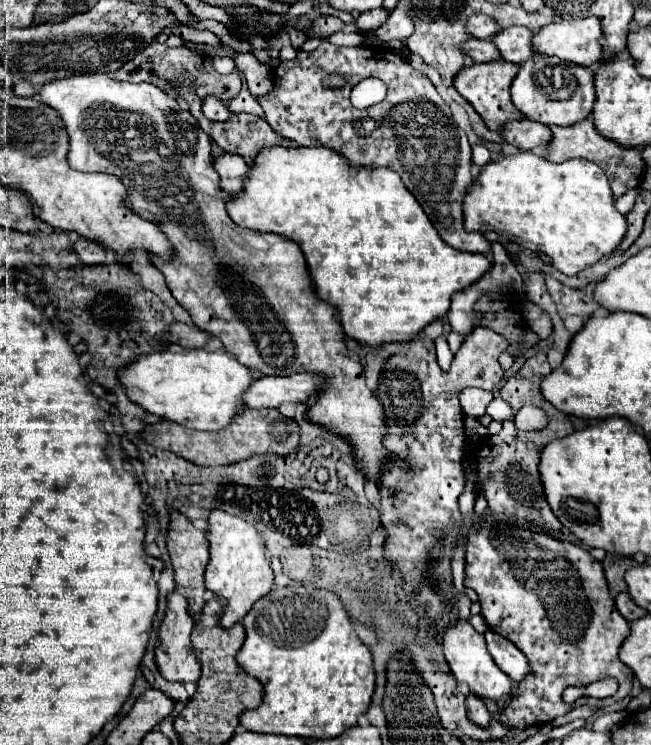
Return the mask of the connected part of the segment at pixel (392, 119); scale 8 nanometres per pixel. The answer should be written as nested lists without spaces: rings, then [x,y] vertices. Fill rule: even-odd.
[[[321,41],[321,45],[311,51],[299,51],[293,61],[281,61],[279,67],[273,71],[273,89],[267,95],[257,97],[259,105],[265,111],[265,121],[273,127],[273,131],[281,133],[295,141],[297,145],[305,147],[329,147],[341,153],[351,165],[359,167],[389,167],[403,179],[405,187],[413,193],[419,201],[431,223],[435,225],[439,237],[453,249],[465,253],[491,253],[491,243],[485,239],[483,233],[467,233],[463,227],[463,197],[467,187],[473,183],[471,177],[471,147],[463,129],[457,127],[449,105],[437,93],[429,77],[417,69],[413,69],[403,59],[387,59],[385,51],[373,47],[337,47],[329,41]],[[327,73],[341,73],[347,77],[345,87],[341,89],[325,89],[321,85]],[[377,77],[381,79],[389,93],[383,103],[373,105],[369,109],[355,109],[349,101],[351,87],[355,87],[361,79]]]

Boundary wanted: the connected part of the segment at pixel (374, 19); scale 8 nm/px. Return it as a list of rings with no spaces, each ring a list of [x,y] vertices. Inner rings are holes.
[[[383,7],[365,11],[365,13],[361,13],[361,15],[357,17],[357,21],[355,21],[355,23],[357,23],[357,31],[359,31],[359,33],[371,33],[371,31],[375,31],[377,27],[381,27],[381,25],[387,21],[387,17],[389,17],[389,11],[383,9]]]

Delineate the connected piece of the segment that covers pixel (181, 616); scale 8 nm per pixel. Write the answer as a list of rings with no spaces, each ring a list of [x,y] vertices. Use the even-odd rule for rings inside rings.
[[[169,593],[165,617],[159,625],[159,637],[157,637],[157,645],[155,645],[157,669],[169,681],[179,681],[179,683],[197,681],[201,675],[201,665],[197,663],[197,657],[193,655],[193,647],[191,647],[191,639],[189,639],[191,631],[193,631],[193,619],[187,613],[187,599],[179,593]]]

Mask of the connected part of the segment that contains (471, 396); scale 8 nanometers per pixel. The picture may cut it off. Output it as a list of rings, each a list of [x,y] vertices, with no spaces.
[[[469,387],[469,389],[461,391],[459,401],[461,401],[461,407],[463,407],[465,415],[469,415],[469,417],[481,417],[481,415],[485,415],[487,405],[493,401],[493,393],[485,391],[485,389],[473,389],[473,387]]]

